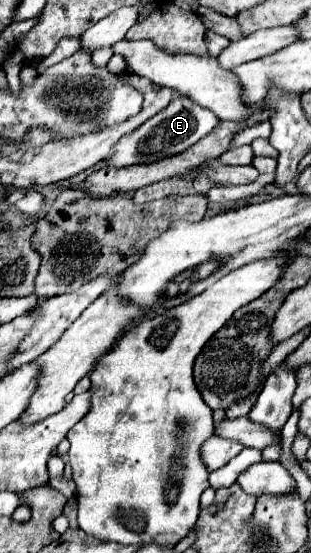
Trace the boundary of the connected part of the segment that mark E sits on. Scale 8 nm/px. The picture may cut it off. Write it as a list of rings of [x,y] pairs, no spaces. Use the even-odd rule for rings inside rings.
[[[177,95],[163,111],[153,115],[149,121],[145,121],[133,133],[119,139],[117,145],[113,147],[115,153],[103,161],[107,163],[107,167],[129,167],[129,165],[155,163],[169,155],[177,155],[177,153],[183,153],[185,149],[193,147],[199,139],[203,139],[207,133],[211,133],[217,125],[219,125],[219,119],[213,115],[213,111],[199,107],[189,97]]]

